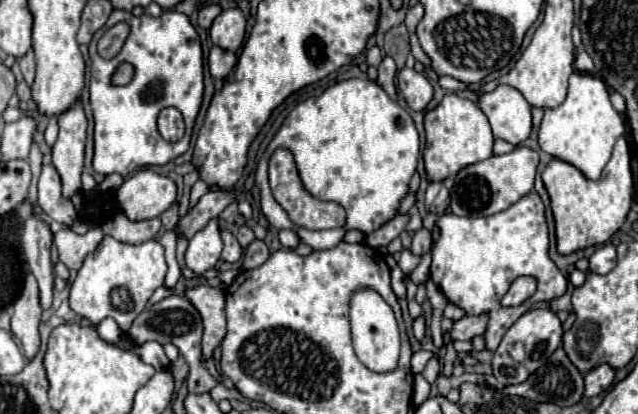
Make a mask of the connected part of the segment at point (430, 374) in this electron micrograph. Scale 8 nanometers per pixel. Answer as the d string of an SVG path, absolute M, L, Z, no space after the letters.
M434 356L434 358L430 358L430 360L428 360L428 364L426 364L426 368L424 368L422 376L424 376L430 384L434 384L434 380L438 378L438 370L440 370L440 364L438 364L438 358Z

